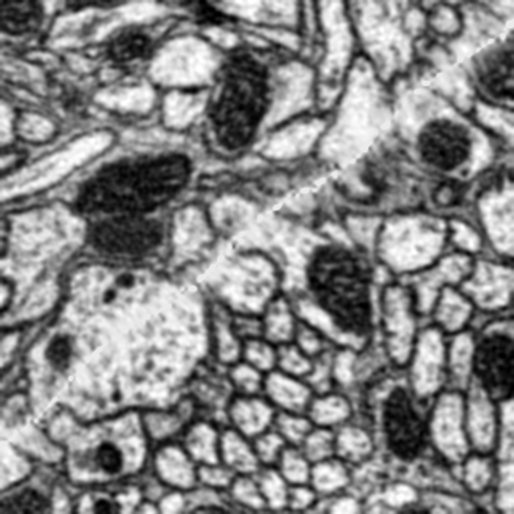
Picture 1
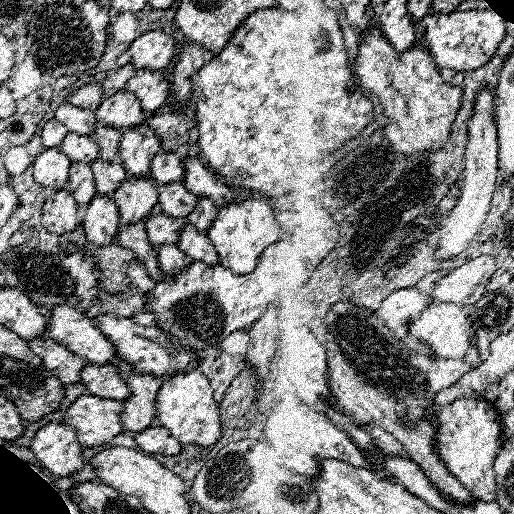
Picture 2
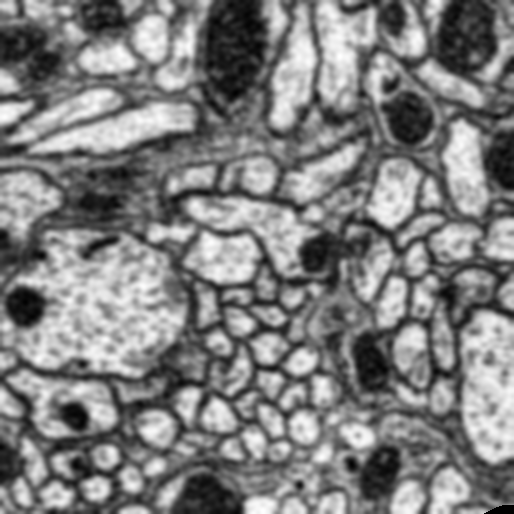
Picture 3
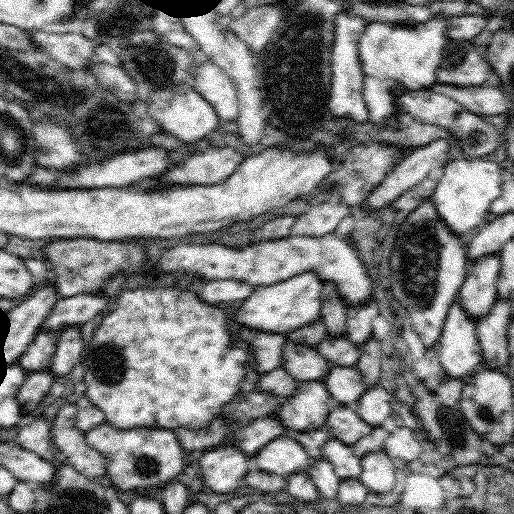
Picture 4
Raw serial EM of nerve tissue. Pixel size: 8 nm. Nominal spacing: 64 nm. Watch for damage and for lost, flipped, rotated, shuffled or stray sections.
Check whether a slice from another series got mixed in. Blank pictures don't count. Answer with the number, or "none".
none

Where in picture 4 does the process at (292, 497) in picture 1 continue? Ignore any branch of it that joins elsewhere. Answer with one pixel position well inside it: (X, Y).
(353, 492)

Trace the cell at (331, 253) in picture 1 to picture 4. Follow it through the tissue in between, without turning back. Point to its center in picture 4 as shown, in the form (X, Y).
(274, 263)

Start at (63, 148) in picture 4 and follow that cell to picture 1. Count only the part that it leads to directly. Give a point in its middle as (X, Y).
(33, 128)

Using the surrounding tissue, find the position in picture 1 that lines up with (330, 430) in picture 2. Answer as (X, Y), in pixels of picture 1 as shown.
(349, 80)

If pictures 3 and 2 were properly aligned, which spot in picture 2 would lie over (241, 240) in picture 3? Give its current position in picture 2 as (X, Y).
(253, 261)

